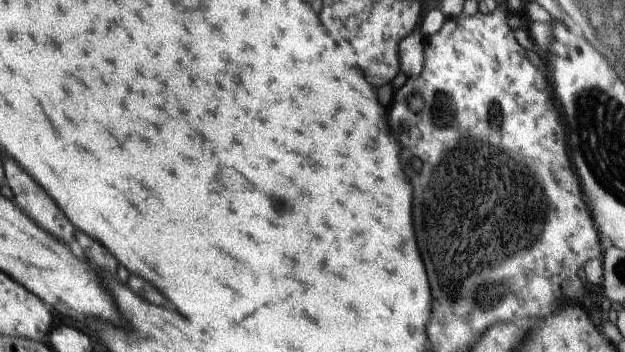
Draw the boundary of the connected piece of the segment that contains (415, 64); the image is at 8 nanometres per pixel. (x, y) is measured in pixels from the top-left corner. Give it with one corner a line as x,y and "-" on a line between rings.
416,27
407,37
404,37
399,46
399,65
401,72
408,79
417,77
423,69
423,47
425,37
419,27

